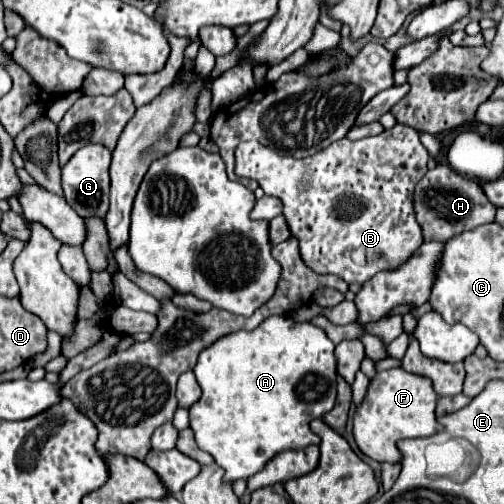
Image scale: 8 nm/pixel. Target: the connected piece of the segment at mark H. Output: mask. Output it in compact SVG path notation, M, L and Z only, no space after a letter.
M443 163L427 171L425 177L417 183L413 203L415 203L415 215L423 229L425 241L441 241L441 243L461 231L479 227L483 223L491 223L497 211L497 207L491 205L489 199L483 195L479 181L467 179Z

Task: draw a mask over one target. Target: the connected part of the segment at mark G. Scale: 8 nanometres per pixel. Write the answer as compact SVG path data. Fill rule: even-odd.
M85 145L81 147L65 165L63 165L63 191L67 203L81 215L81 217L105 217L109 205L109 161L111 151L103 145Z

